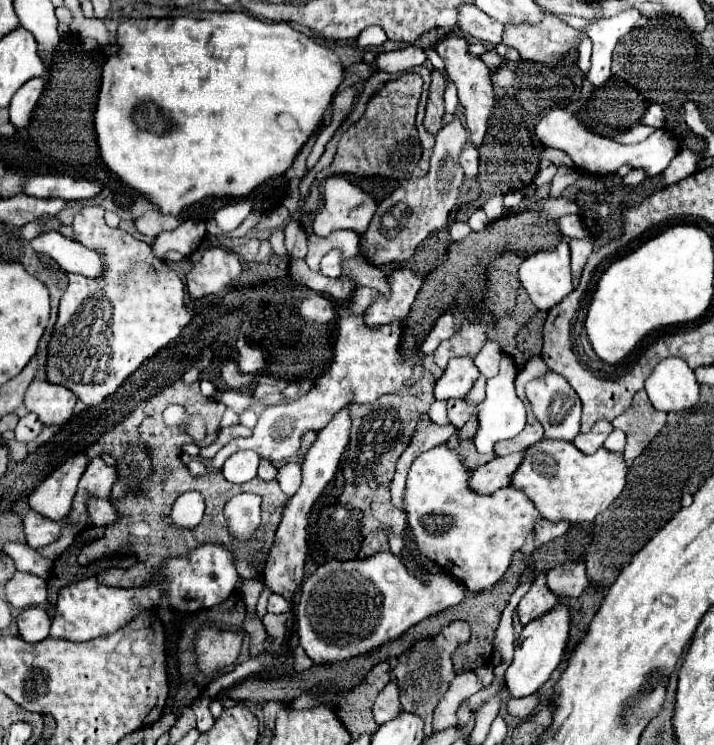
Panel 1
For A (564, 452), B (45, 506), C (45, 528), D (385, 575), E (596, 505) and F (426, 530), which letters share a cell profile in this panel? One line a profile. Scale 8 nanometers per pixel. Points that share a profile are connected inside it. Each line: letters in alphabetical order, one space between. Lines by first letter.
A E
B
C
D
F

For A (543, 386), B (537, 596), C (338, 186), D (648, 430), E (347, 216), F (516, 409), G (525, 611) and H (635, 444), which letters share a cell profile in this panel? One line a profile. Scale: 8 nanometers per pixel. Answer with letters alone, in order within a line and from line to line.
A
B G
C E
D H
F

